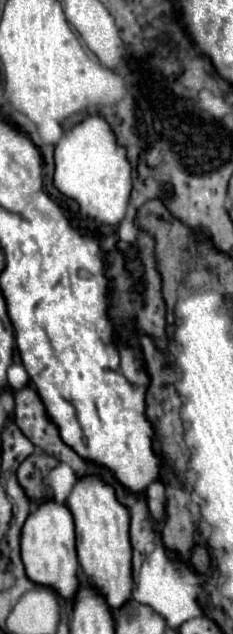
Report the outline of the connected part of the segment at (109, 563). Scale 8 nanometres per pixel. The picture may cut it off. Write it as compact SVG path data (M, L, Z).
M86 475L76 479L68 497L68 507L76 523L78 561L84 581L96 587L108 601L110 609L118 609L132 595L132 547L128 537L128 509L120 505L116 491L100 475Z

